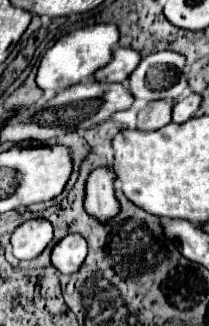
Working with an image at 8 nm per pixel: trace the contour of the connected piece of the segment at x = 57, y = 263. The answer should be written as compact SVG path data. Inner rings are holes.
M67 234L51 252L51 262L59 274L73 274L87 256L87 242L81 234Z

